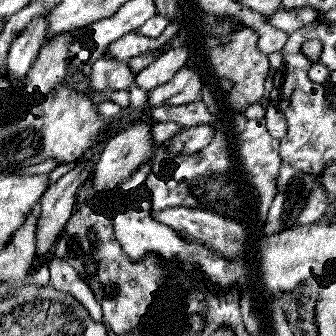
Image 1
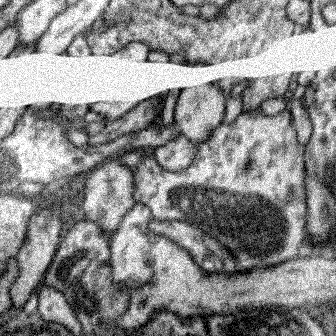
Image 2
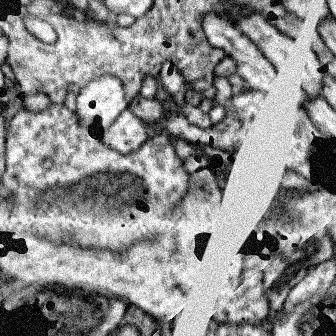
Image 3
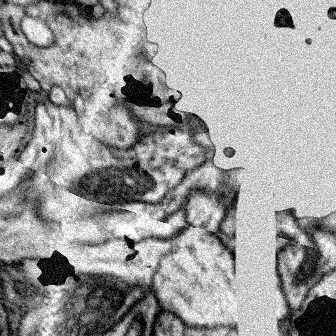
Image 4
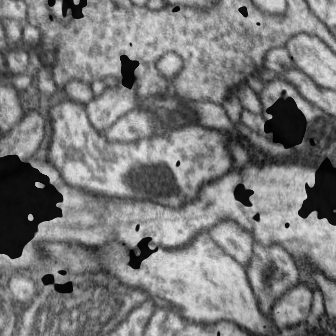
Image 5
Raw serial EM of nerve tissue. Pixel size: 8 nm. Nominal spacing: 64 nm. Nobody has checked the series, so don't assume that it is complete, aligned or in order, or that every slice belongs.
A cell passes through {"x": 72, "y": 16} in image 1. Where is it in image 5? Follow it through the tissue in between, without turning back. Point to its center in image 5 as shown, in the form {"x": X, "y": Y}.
{"x": 321, "y": 64}

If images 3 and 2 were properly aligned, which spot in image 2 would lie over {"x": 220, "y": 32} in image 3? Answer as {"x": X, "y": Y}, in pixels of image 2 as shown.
{"x": 84, "y": 11}

